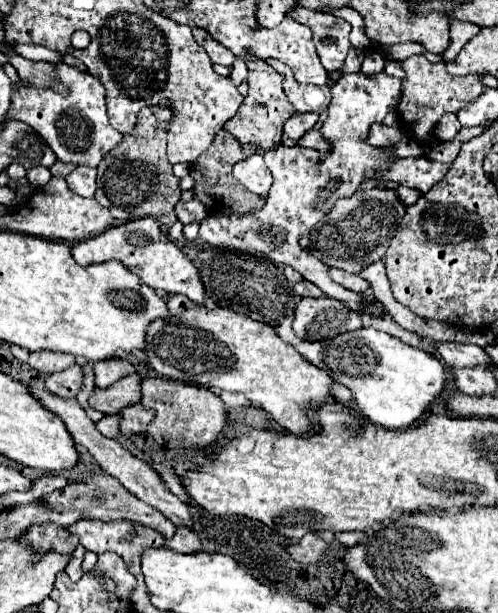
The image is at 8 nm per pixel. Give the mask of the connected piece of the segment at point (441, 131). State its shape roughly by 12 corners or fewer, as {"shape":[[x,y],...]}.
{"shape":[[454,113],[441,116],[435,136],[451,141],[461,130]]}

